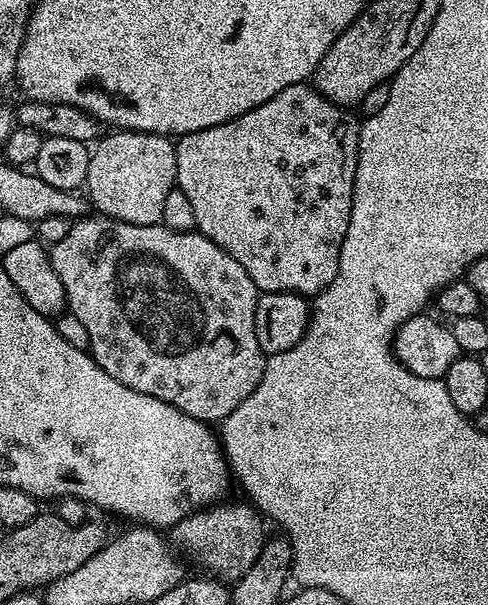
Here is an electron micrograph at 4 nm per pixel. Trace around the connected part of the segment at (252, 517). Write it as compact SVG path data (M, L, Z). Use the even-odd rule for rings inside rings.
M218 503L194 511L179 523L172 525L168 530L167 537L179 549L181 545L180 552L182 554L194 553L198 563L205 568L202 570L206 574L225 583L235 583L243 575L247 575L247 571L251 571L251 563L255 563L255 559L259 559L259 551L263 551L267 540L266 522L252 504L225 504Z

